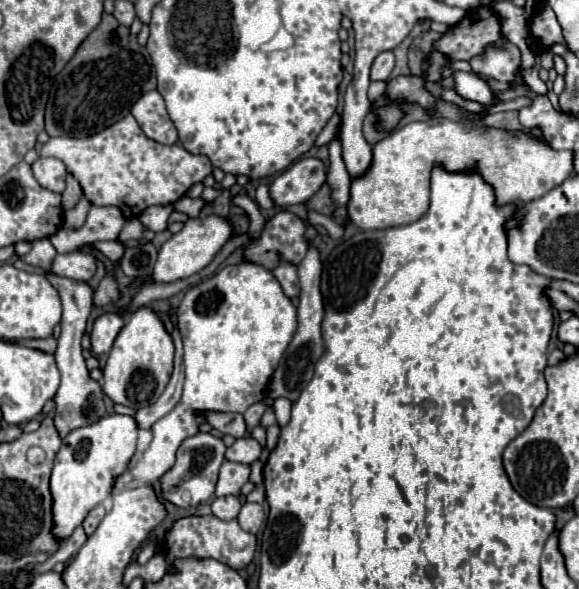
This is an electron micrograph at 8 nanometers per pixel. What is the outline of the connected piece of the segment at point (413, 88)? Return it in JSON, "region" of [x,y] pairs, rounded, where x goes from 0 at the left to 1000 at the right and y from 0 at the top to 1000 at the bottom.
{"region":[[[684,131],[670,141],[667,158],[677,168],[698,165],[705,171],[718,171],[736,185],[750,182],[750,165],[732,151],[732,134],[729,131]]]}

